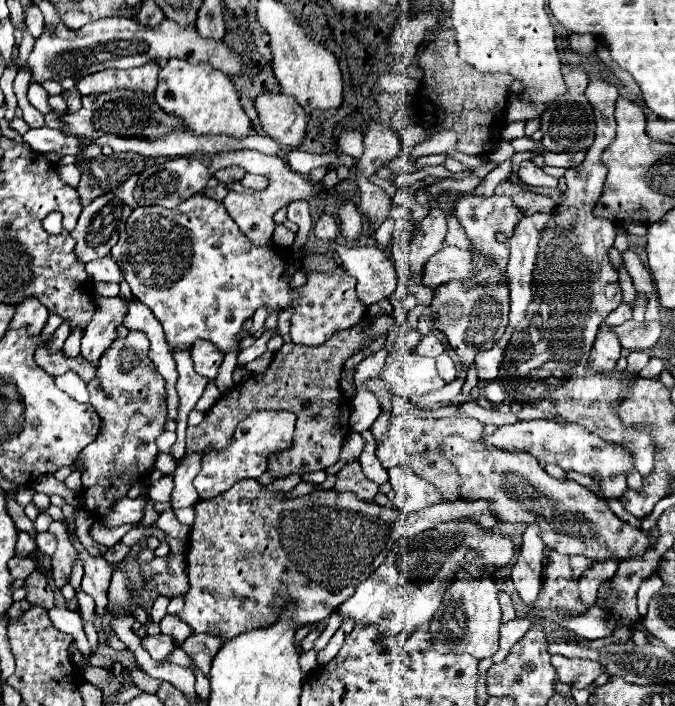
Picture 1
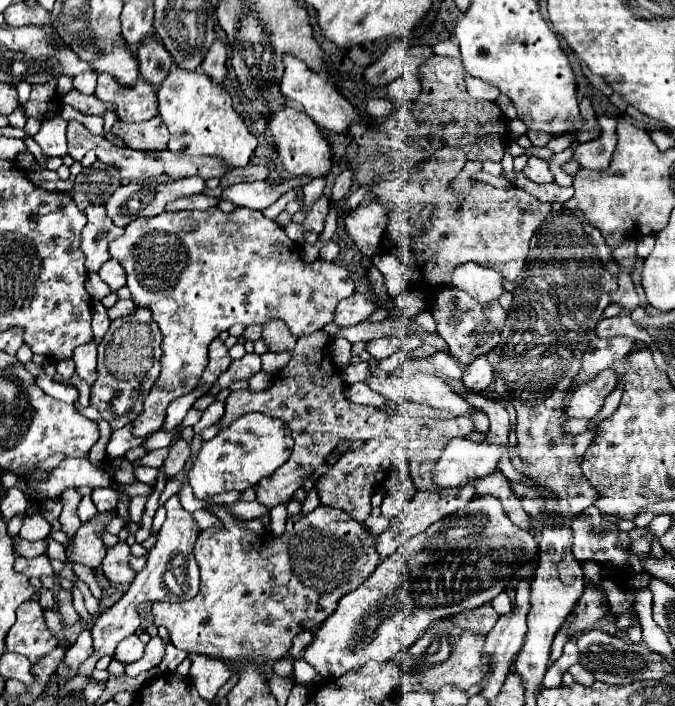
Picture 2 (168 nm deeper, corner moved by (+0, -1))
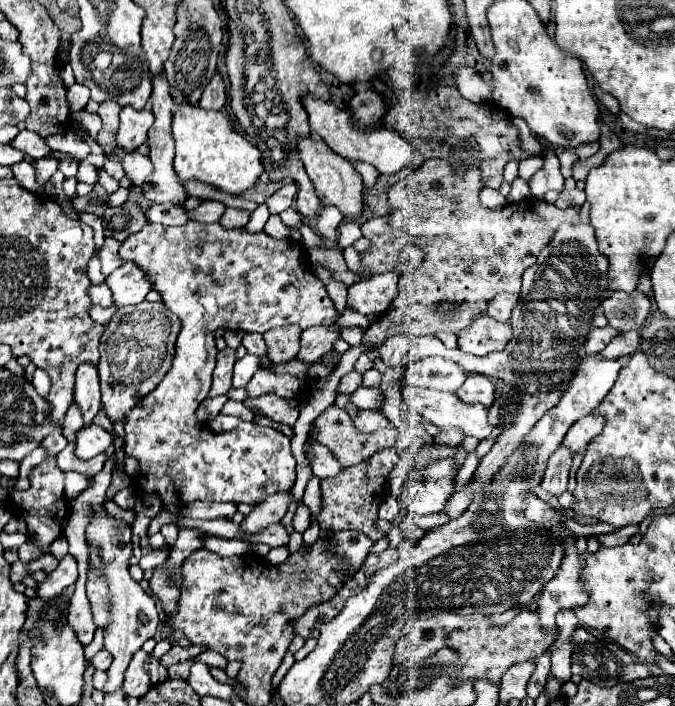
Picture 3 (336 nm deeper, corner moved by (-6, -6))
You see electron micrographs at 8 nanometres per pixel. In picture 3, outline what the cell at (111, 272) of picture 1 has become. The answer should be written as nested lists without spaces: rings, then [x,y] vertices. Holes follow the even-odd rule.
[[[124,262],[116,272],[106,278],[106,284],[114,294],[116,306],[140,304],[152,290],[152,282],[146,280],[144,272],[134,262]]]

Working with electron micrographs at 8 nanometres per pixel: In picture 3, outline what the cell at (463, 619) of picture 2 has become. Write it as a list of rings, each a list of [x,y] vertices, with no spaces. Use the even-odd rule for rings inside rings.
[[[522,610],[510,624],[506,626],[494,626],[488,614],[476,612],[470,616],[458,616],[458,614],[444,614],[436,616],[424,622],[410,622],[402,638],[396,644],[396,654],[394,654],[394,664],[400,664],[404,660],[414,660],[420,662],[428,656],[432,656],[436,650],[448,646],[460,652],[460,670],[458,674],[464,678],[490,678],[494,682],[500,682],[502,674],[508,670],[508,666],[522,662],[522,660],[534,660],[544,650],[552,646],[556,640],[554,636],[542,634],[540,632],[540,622],[536,618],[536,612]]]

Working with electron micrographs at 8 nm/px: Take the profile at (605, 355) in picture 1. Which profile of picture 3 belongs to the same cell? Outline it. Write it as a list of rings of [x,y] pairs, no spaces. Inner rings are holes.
[[[588,414],[584,418],[580,418],[580,422],[574,422],[572,428],[568,430],[564,444],[572,450],[572,454],[576,454],[580,448],[584,448],[596,434],[600,434],[604,426],[604,416],[602,414]]]

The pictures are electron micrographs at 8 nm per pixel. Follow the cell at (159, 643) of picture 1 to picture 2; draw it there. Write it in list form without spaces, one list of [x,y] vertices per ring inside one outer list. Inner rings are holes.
[[[130,635],[130,637],[126,637],[124,641],[120,641],[120,643],[116,645],[112,657],[114,657],[116,661],[128,665],[128,663],[132,663],[132,661],[138,661],[138,659],[142,657],[142,653],[144,653],[144,643],[140,641],[138,635]]]

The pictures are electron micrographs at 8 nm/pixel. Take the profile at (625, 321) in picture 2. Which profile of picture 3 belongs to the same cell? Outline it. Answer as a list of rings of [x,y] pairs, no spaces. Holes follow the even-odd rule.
[[[610,326],[592,328],[592,332],[588,334],[588,340],[586,340],[586,352],[588,352],[588,354],[592,354],[592,352],[602,352],[604,346],[606,346],[614,336],[618,336],[618,330],[612,330]]]

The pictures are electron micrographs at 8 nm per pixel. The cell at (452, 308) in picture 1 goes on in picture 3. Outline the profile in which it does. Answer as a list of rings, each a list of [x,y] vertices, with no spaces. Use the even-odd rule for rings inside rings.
[[[482,314],[480,318],[472,320],[468,330],[460,330],[458,348],[470,352],[474,356],[486,356],[488,352],[504,350],[508,338],[512,338],[512,328],[508,322],[496,322],[494,318]]]

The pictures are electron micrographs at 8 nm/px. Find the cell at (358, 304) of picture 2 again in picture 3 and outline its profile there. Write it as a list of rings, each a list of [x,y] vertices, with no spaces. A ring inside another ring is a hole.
[[[314,326],[302,332],[300,338],[300,352],[296,358],[304,360],[306,364],[314,364],[324,352],[332,350],[334,342],[342,336],[342,328],[332,326]]]

